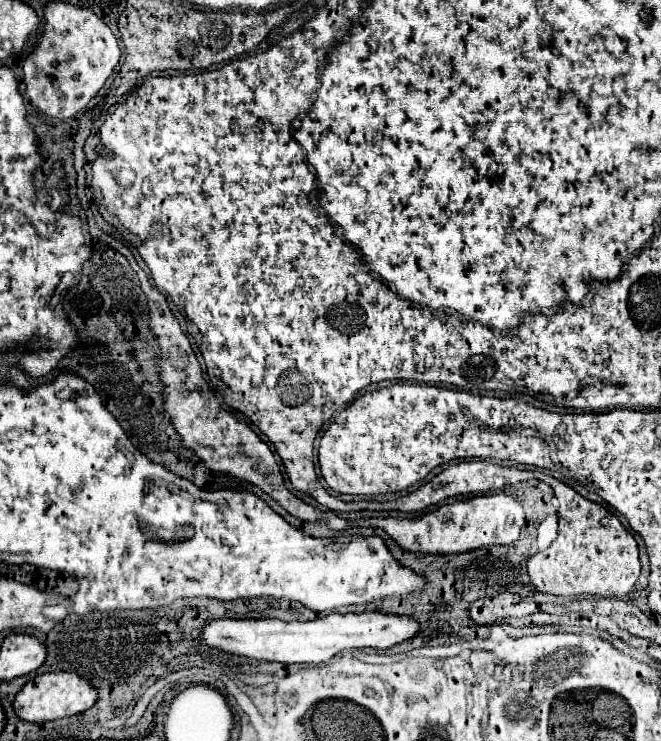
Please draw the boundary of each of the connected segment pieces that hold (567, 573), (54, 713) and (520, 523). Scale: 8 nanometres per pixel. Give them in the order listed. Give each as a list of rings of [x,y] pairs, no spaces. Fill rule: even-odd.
[[[534,471],[534,478],[544,481],[554,490],[559,502],[558,539],[546,549],[530,557],[528,573],[534,587],[550,595],[600,595],[600,597],[624,597],[628,595],[640,575],[638,545],[634,537],[622,527],[616,515],[608,513],[602,505],[592,503],[578,495],[574,489],[562,481],[543,473]]]
[[[52,671],[52,673],[36,675],[32,681],[28,681],[22,687],[22,691],[14,699],[14,711],[24,721],[44,723],[44,721],[84,713],[94,703],[96,703],[96,687],[92,687],[88,679],[80,679],[80,675],[70,673],[70,671]]]
[[[494,493],[494,495],[478,495],[468,501],[456,501],[416,519],[386,517],[380,521],[382,521],[382,529],[402,549],[410,553],[446,555],[446,553],[466,553],[490,545],[514,543],[520,535],[520,529],[524,527],[524,509],[514,497],[504,493]]]

